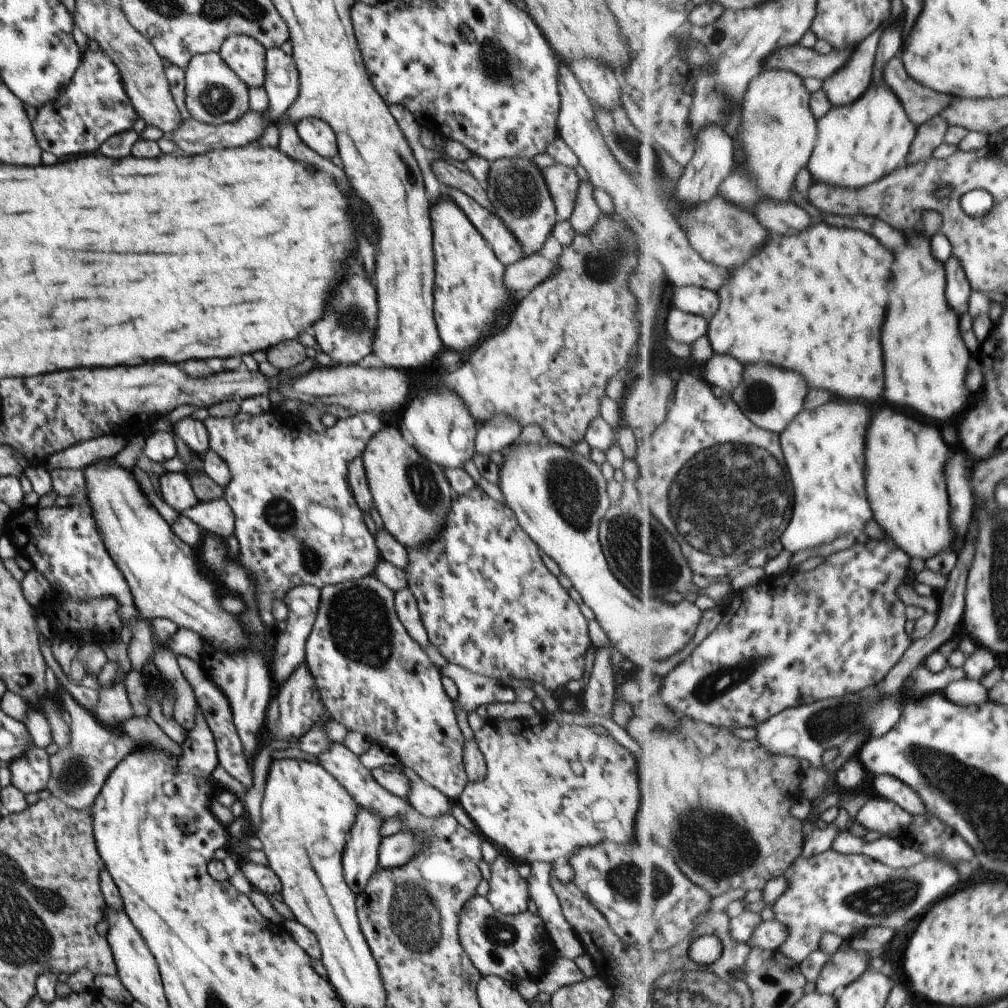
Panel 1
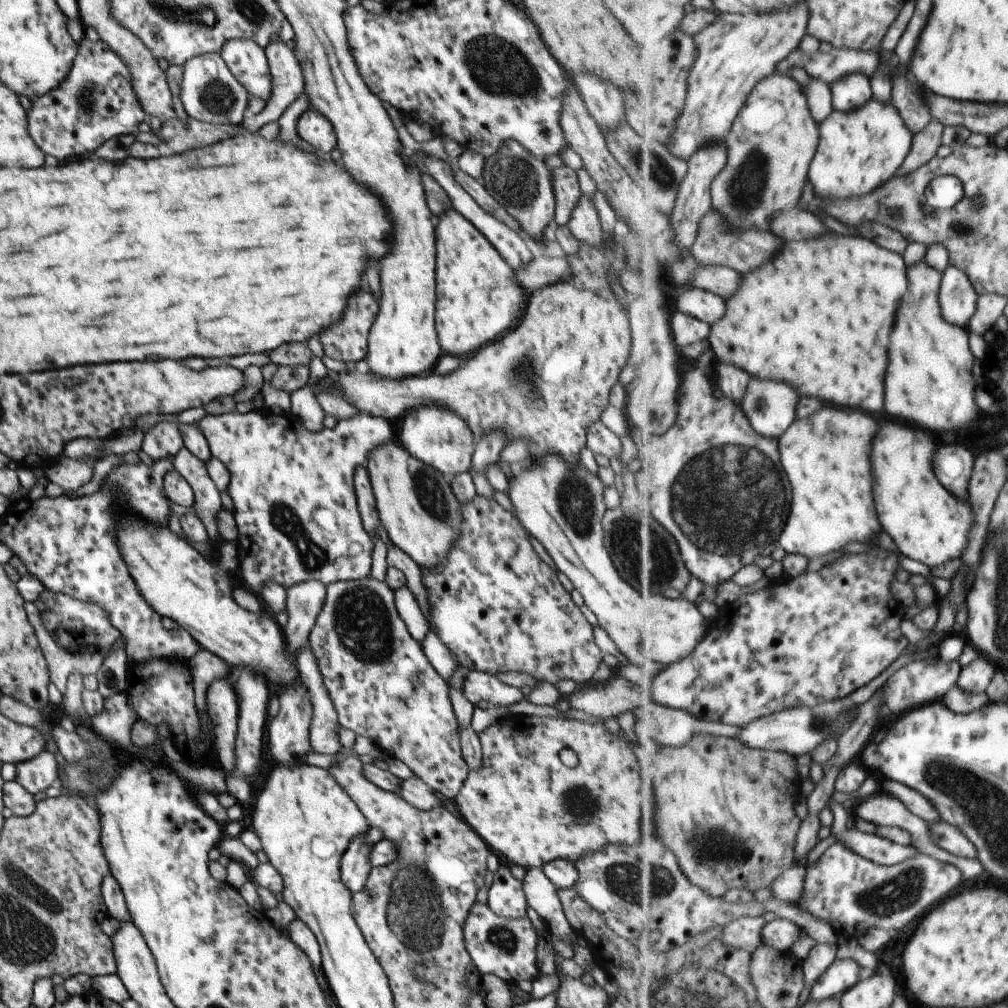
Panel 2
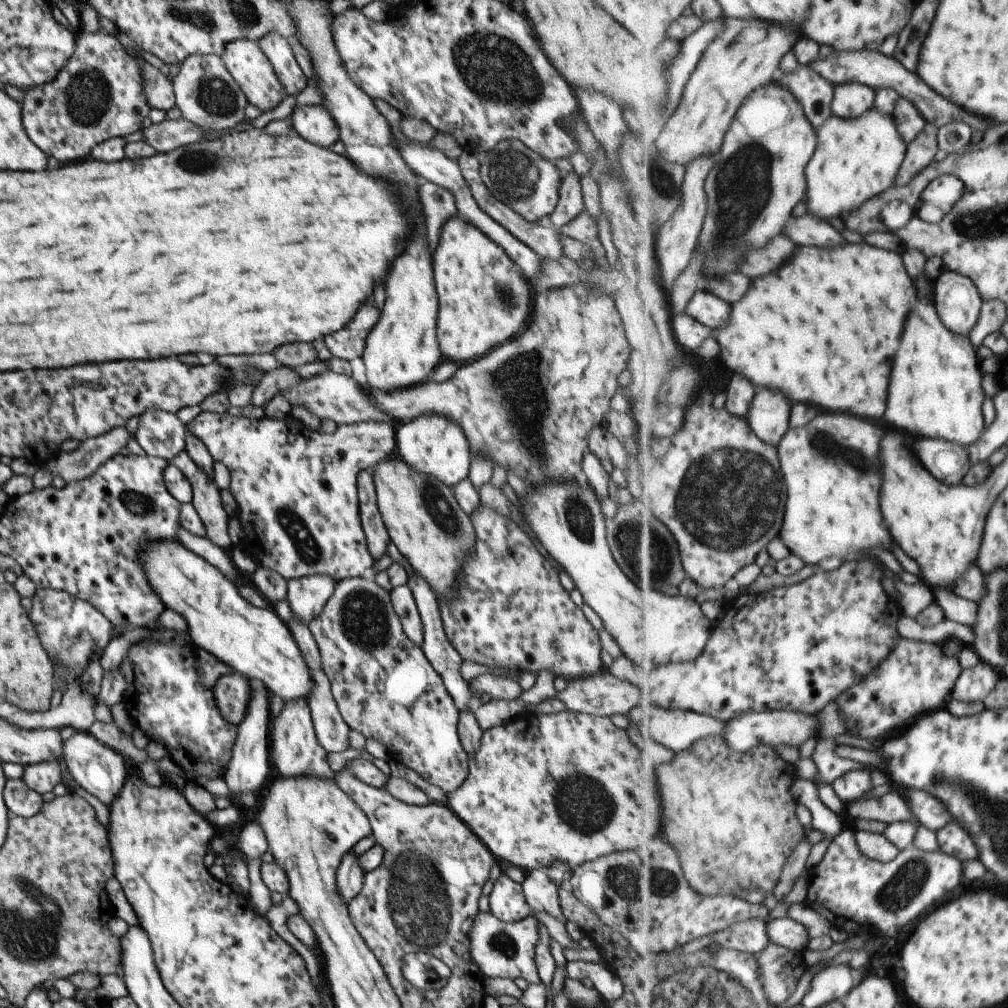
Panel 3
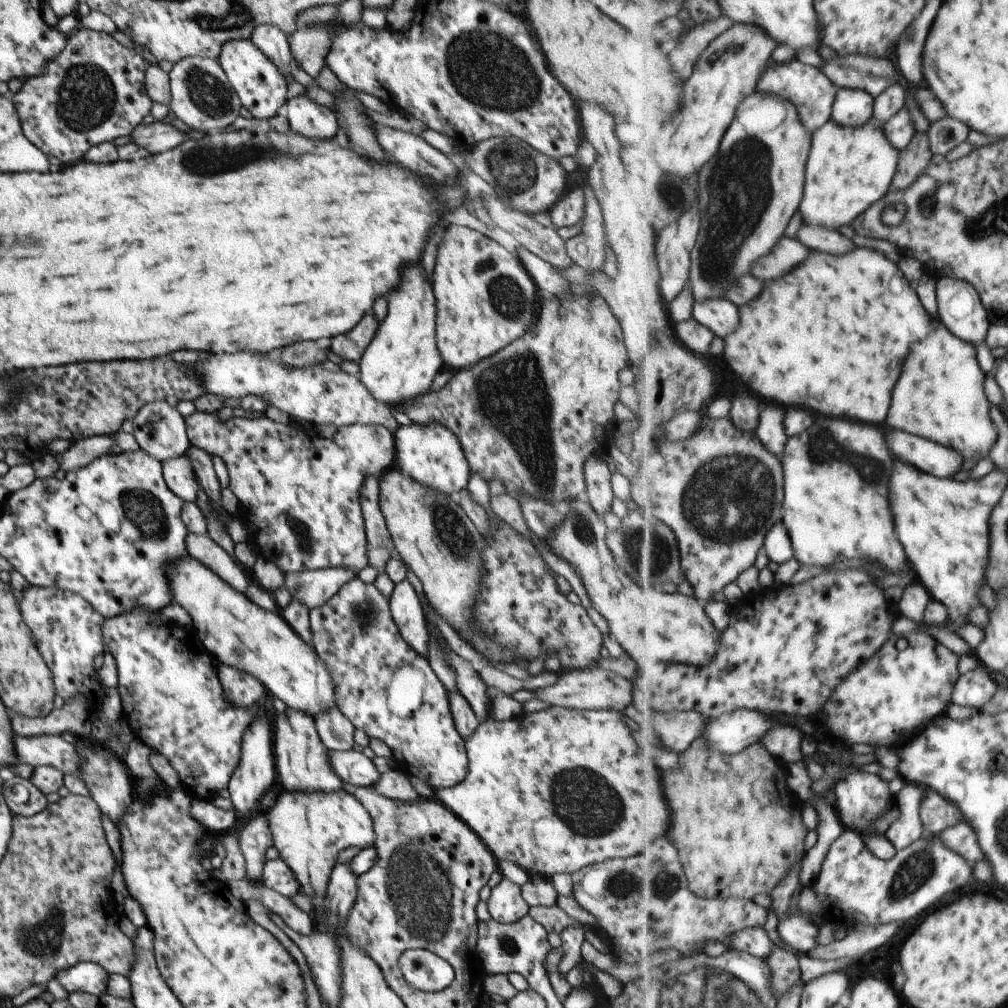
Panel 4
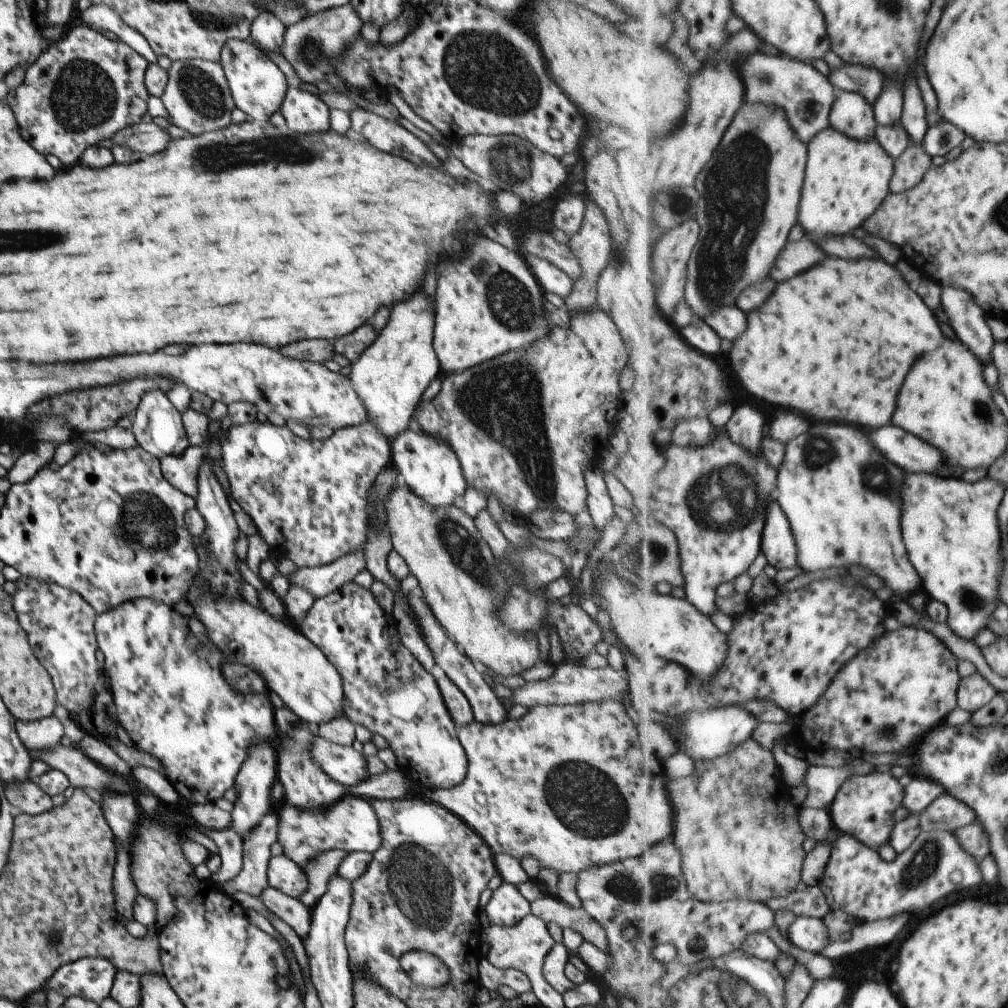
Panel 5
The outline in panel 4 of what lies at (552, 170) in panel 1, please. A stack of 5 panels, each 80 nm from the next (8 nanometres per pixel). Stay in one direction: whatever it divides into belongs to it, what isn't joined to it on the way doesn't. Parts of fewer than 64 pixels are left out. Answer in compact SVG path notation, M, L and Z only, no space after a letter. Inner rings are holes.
M580 188L567 190L548 213L555 228L571 228L581 223L584 214L584 198Z

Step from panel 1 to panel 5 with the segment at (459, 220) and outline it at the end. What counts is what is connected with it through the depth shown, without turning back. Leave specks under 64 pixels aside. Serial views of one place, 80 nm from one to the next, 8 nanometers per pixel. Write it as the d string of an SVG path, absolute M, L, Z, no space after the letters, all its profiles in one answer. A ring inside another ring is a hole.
M477 236L465 242L471 244L465 248L465 254L461 258L445 260L439 264L433 305L432 348L439 368L452 373L461 373L481 362L487 362L489 358L493 360L493 356L505 354L507 350L531 344L533 340L547 334L549 324L542 309L542 289L522 258L485 236Z

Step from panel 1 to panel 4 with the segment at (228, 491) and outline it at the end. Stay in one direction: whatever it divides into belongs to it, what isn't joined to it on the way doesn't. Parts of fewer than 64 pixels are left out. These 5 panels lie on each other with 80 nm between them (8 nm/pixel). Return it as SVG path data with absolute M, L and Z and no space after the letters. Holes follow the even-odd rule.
M193 412L184 420L184 426L188 441L191 444L209 455L219 456L223 460L223 465L228 473L228 487L235 495L238 502L239 513L246 526L253 533L253 540L256 543L256 557L263 558L268 562L273 562L277 569L283 574L289 572L304 572L305 570L318 570L323 568L346 567L353 568L356 574L367 566L367 556L365 556L366 539L364 534L363 518L359 501L359 488L367 476L378 479L387 469L393 467L393 437L387 428L381 425L349 425L340 427L333 434L333 438L319 438L317 426L309 424L304 420L289 419L289 424L279 424L264 418L232 418L225 423L221 423L216 414L203 412ZM292 420L293 422L291 422ZM295 425L301 427L303 431L297 431Z

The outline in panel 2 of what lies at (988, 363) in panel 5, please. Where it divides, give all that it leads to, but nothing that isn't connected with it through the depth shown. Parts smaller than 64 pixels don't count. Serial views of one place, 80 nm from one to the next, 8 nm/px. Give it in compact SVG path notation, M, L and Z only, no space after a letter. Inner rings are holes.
M950 264L944 272L940 290L940 303L945 320L967 328L975 314L978 296L967 273Z

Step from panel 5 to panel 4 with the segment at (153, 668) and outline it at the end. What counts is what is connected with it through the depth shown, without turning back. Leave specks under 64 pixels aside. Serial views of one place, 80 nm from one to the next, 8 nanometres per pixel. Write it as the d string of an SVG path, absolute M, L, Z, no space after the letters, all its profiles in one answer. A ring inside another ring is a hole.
M129 610L129 612L123 612L119 616L113 616L113 618L103 618L103 624L101 624L101 642L103 642L103 653L109 653L114 659L115 666L117 668L117 694L119 694L120 710L129 730L133 734L133 737L142 742L145 746L149 747L152 751L161 756L165 756L168 764L177 774L180 786L179 790L185 794L190 800L198 801L210 801L213 796L219 794L219 790L227 788L227 782L239 762L239 756L241 754L241 738L243 738L243 732L247 730L247 726L255 720L255 718L265 718L265 709L262 705L262 700L256 704L251 704L251 708L247 706L245 710L243 708L231 708L223 694L221 694L221 686L217 682L217 676L215 676L215 668L211 664L211 658L209 654L205 652L205 648L201 646L201 642L197 640L193 628L169 628L169 626L163 626L163 622L157 626L157 618L159 614L157 612L147 612L147 610Z

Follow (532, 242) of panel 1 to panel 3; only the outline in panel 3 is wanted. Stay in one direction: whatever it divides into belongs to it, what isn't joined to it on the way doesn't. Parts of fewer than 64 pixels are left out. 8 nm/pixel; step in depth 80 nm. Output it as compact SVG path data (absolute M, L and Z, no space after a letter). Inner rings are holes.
M506 139L485 150L478 161L477 174L489 194L519 214L525 222L536 223L539 218L553 212L559 198L562 176L554 164L541 158L537 152L526 148L519 140Z

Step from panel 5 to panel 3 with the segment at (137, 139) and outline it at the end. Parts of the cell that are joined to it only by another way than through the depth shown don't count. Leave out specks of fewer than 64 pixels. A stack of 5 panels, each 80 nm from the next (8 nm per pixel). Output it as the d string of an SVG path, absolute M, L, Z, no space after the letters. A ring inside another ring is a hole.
M181 117L178 120L164 119L161 123L151 124L149 128L140 128L139 131L141 140L157 152L169 152L177 146L204 140L203 130Z

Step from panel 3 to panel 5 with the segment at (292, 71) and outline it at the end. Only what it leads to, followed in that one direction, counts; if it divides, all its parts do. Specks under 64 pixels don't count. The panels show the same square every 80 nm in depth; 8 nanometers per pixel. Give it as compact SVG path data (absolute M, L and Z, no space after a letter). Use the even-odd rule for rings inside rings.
M262 11L253 20L250 28L250 37L259 48L279 53L285 28L275 15L268 11Z

